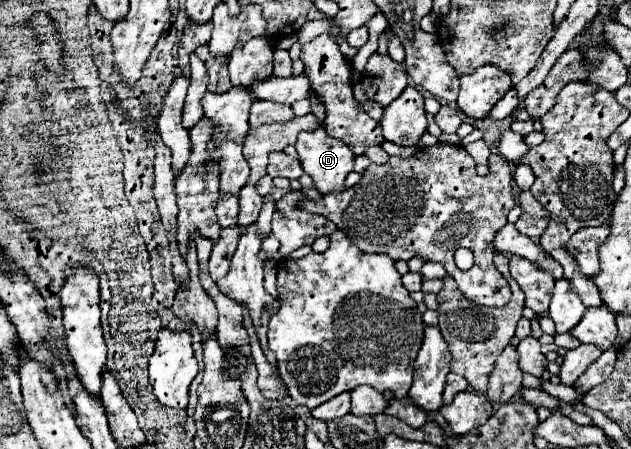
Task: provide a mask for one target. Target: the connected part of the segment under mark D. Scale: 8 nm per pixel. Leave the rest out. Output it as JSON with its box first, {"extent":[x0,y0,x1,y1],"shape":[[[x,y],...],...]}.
{"extent":[297,94,355,194],"shape":[[[315,94],[310,96],[311,109],[314,115],[317,115],[320,121],[319,128],[313,132],[301,132],[297,138],[297,154],[299,154],[299,162],[301,168],[313,178],[313,186],[321,192],[321,194],[329,194],[329,192],[341,192],[345,190],[345,178],[349,172],[353,172],[353,162],[355,162],[355,154],[347,148],[347,144],[343,144],[341,140],[335,140],[331,136],[327,136],[325,128],[323,128],[323,120],[325,118],[325,107],[322,101]]]}

